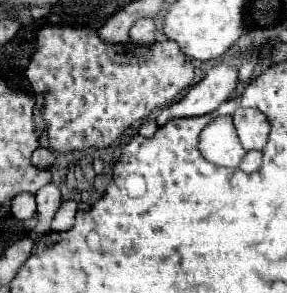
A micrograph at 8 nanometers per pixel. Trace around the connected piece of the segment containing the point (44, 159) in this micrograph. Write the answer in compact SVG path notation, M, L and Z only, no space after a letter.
M39 147L39 149L33 151L31 161L33 161L33 165L37 165L39 169L47 169L47 167L53 165L53 161L55 161L55 153L53 153L51 149L43 149L43 147Z

